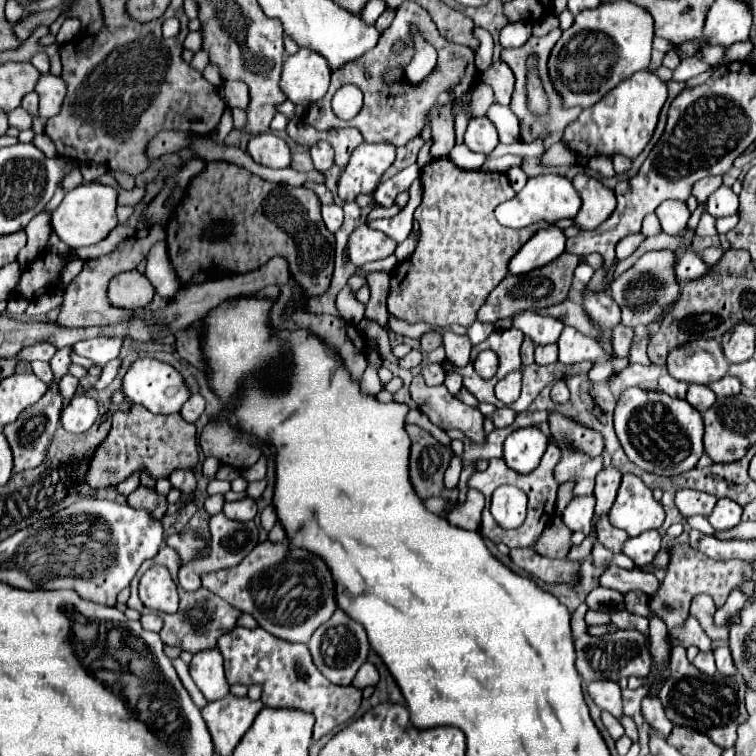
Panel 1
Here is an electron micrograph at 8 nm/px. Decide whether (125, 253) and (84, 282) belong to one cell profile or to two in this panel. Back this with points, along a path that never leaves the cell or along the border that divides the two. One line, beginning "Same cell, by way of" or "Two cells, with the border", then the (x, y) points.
Same cell, by way of (105, 267)

